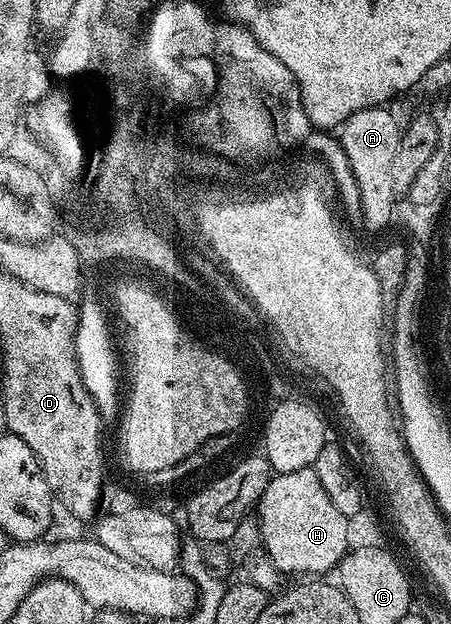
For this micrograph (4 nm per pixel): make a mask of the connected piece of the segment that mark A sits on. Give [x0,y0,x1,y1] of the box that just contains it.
[337,106,402,231]

